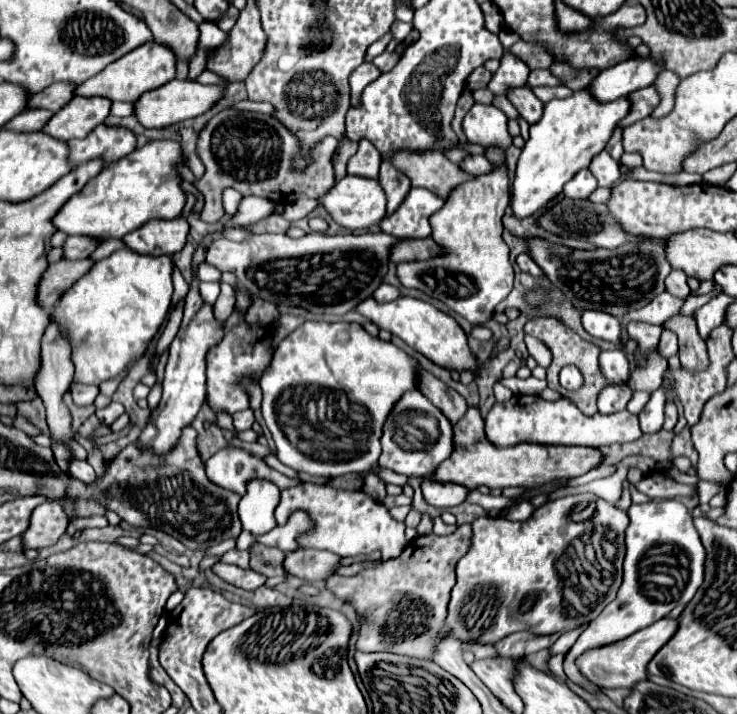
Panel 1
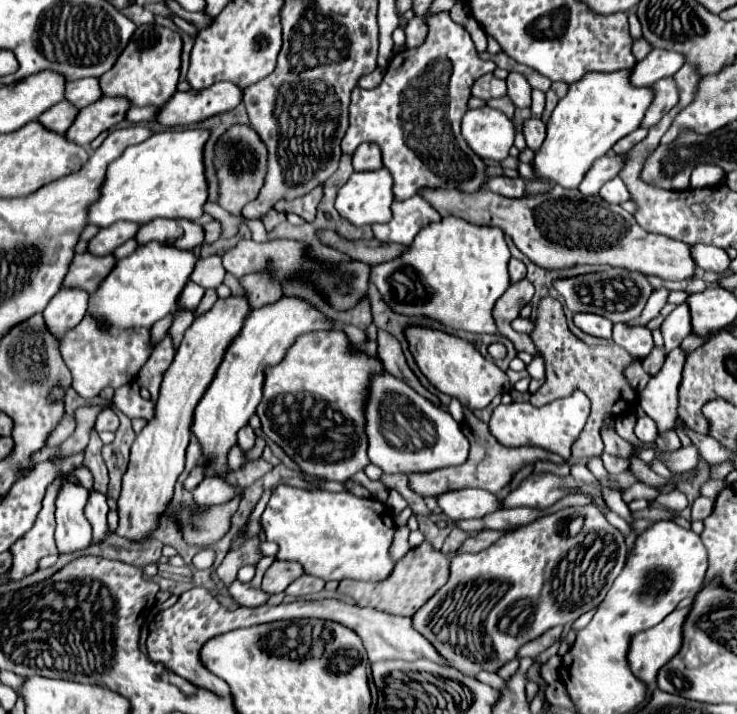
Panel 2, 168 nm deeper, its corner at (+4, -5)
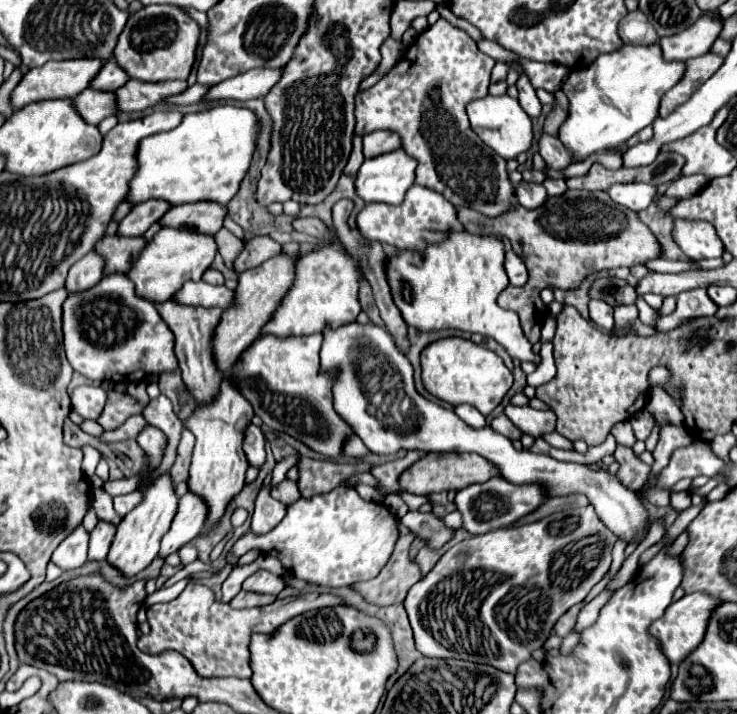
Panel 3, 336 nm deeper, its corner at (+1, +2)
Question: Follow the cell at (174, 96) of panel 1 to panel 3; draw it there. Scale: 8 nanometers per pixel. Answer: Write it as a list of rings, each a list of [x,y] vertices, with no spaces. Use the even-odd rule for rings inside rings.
[[[252,69],[246,73],[240,73],[236,77],[230,77],[222,83],[212,85],[212,89],[204,95],[206,101],[216,99],[236,99],[236,101],[248,101],[258,99],[268,93],[268,89],[280,79],[280,69]]]

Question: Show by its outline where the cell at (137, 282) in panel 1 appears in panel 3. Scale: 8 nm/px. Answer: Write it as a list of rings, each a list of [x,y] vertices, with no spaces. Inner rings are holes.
[[[160,229],[154,239],[140,251],[138,259],[132,263],[126,277],[134,283],[136,295],[152,303],[168,301],[180,285],[190,281],[200,281],[202,273],[210,267],[218,247],[212,235],[202,235],[192,229]]]

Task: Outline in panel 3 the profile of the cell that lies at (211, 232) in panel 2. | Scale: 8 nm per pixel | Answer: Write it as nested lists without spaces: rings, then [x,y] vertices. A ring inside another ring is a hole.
[[[220,229],[220,231],[214,235],[214,239],[216,239],[218,251],[220,251],[220,255],[224,257],[226,265],[232,267],[232,261],[234,261],[234,257],[236,257],[236,253],[240,251],[240,247],[244,247],[244,243],[242,243],[232,231],[226,231],[226,229]]]

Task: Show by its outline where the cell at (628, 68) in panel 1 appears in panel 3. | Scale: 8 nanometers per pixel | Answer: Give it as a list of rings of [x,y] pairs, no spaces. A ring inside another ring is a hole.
[[[702,17],[692,29],[686,29],[682,35],[660,39],[664,61],[686,61],[700,57],[710,51],[712,43],[720,33],[720,23],[710,17]]]

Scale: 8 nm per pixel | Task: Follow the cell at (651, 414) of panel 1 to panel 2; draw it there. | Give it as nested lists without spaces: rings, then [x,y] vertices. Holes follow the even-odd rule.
[[[647,416],[637,418],[637,424],[635,424],[635,436],[637,436],[639,442],[643,442],[643,444],[655,442],[655,438],[659,436],[657,424],[655,424],[651,418],[647,418]]]

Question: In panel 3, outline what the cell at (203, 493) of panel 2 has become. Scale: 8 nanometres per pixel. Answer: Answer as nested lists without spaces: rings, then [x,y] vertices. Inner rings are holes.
[[[186,493],[180,497],[176,517],[172,521],[170,531],[164,535],[160,555],[166,557],[174,551],[178,551],[182,545],[186,545],[190,539],[194,539],[206,525],[208,519],[208,503],[196,495],[196,493]]]

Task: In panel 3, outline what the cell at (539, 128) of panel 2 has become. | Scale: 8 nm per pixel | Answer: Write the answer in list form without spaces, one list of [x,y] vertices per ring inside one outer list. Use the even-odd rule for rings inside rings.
[[[542,133],[542,137],[538,139],[538,147],[540,147],[540,155],[544,157],[544,161],[550,169],[562,169],[572,161],[568,157],[568,151],[564,149],[564,145],[560,145],[558,137],[554,137],[550,133]]]

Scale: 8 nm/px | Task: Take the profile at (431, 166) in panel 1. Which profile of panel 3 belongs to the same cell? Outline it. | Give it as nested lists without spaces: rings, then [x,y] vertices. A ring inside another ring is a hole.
[[[568,189],[564,195],[548,197],[546,203],[536,209],[514,205],[500,217],[486,217],[470,207],[458,207],[458,219],[472,233],[498,233],[510,239],[514,253],[524,259],[530,273],[528,283],[524,287],[504,289],[498,297],[498,305],[518,313],[522,331],[532,345],[538,343],[542,329],[542,317],[534,301],[540,299],[544,287],[574,289],[594,271],[644,265],[658,259],[662,253],[660,241],[640,221],[638,213],[624,205],[616,205],[606,191],[592,193],[586,189]]]

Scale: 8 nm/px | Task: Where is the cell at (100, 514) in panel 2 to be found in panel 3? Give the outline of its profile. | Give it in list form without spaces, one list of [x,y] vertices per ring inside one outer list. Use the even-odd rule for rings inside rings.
[[[98,521],[94,531],[90,533],[90,549],[88,549],[88,559],[104,559],[110,551],[112,539],[116,535],[116,525],[108,521]]]

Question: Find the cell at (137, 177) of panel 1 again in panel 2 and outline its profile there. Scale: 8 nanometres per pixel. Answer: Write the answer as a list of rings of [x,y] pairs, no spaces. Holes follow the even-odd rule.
[[[207,128],[169,130],[129,146],[113,164],[109,164],[101,198],[89,208],[89,222],[107,228],[117,220],[147,224],[155,218],[197,220],[203,216],[203,206],[209,196],[203,148],[209,136],[211,130]]]

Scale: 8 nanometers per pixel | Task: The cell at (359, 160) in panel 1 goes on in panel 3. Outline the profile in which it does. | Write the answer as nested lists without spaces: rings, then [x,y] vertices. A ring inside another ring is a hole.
[[[372,131],[364,135],[364,157],[378,157],[390,151],[396,151],[400,147],[400,137],[390,131]]]

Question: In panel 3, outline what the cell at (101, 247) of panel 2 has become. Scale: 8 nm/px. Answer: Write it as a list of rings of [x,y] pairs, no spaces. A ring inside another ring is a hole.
[[[156,199],[144,201],[144,203],[132,207],[132,211],[118,223],[118,235],[122,235],[122,237],[140,237],[168,209],[170,209],[170,205],[166,201],[156,201]]]

